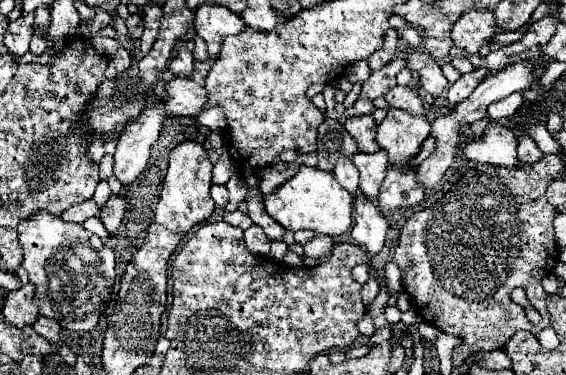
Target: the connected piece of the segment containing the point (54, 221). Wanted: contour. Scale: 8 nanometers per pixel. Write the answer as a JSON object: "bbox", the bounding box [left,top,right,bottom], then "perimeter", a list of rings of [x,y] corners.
{"bbox":[17,212,117,356],"perimeter":[[[39,212],[39,214],[23,220],[19,224],[17,232],[19,232],[19,242],[23,246],[23,268],[27,270],[31,284],[35,284],[33,304],[47,306],[47,318],[59,320],[59,324],[63,328],[63,342],[71,350],[75,350],[79,356],[87,356],[87,338],[91,338],[91,342],[93,342],[95,338],[105,336],[103,334],[105,330],[97,324],[95,306],[101,306],[101,310],[105,310],[105,322],[107,322],[107,304],[111,304],[115,300],[115,296],[99,294],[99,292],[109,292],[107,288],[115,288],[117,274],[115,274],[113,250],[107,248],[95,234],[85,230],[81,224],[61,222],[59,216],[51,216],[47,212]]]}

